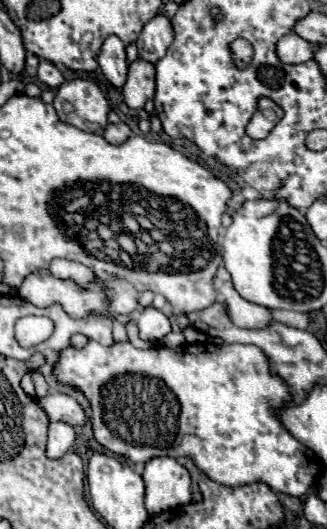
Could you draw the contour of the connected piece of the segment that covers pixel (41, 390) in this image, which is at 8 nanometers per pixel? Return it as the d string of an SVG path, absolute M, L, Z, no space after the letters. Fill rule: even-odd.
M32 371L32 381L34 381L34 387L36 387L36 397L44 397L48 393L48 383L44 379L44 375L40 371Z

